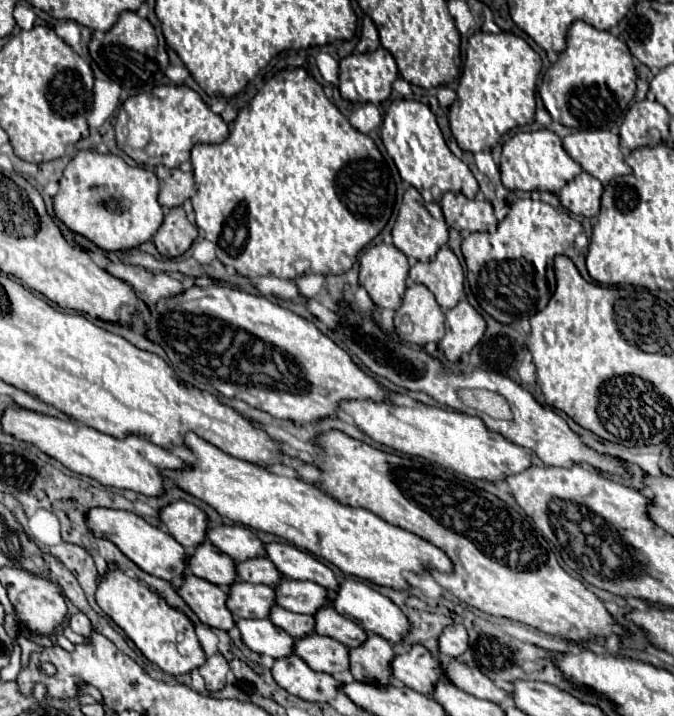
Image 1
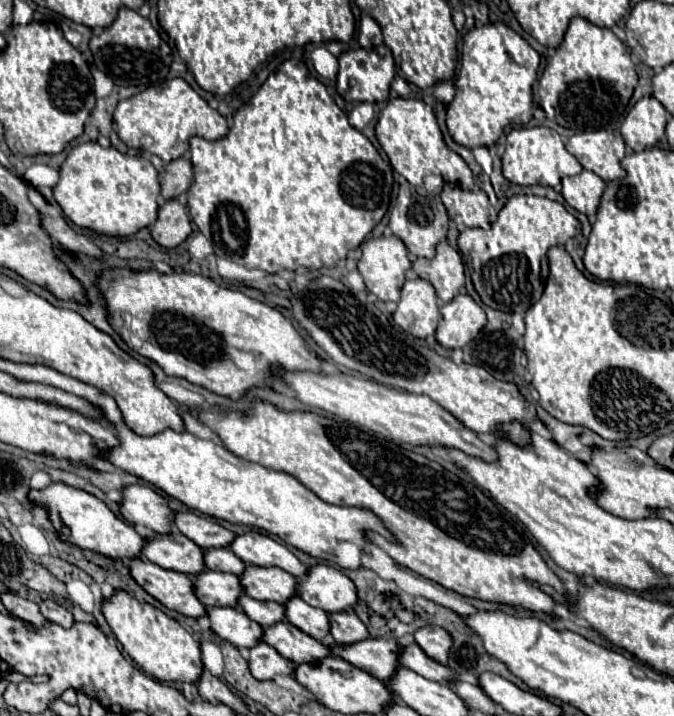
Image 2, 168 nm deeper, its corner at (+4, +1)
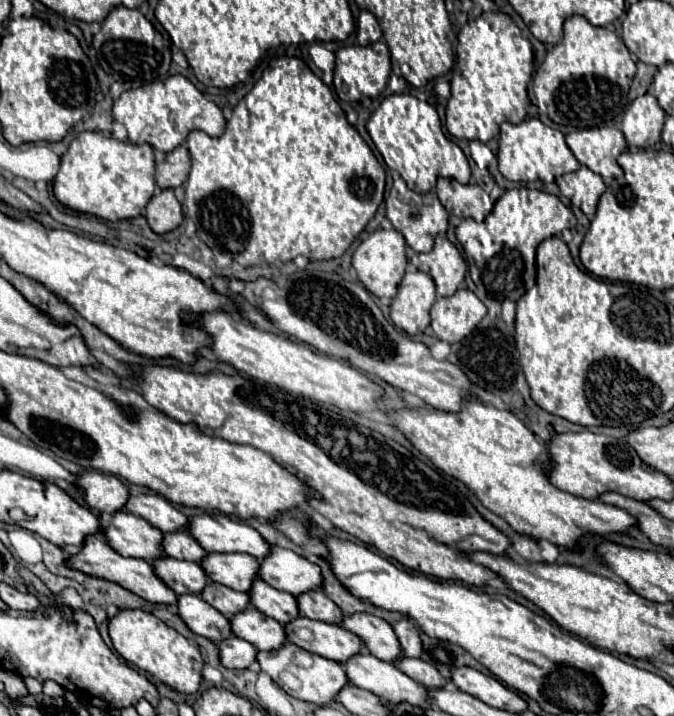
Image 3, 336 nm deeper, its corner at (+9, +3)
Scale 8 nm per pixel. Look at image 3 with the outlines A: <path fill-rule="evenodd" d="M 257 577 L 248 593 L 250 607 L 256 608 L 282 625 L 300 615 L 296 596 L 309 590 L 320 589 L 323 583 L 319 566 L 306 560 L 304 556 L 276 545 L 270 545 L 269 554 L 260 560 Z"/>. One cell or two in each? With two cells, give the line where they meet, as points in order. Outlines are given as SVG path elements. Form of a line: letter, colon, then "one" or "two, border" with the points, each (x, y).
A: two, border (258, 576), (274, 587), (288, 591), (295, 596)

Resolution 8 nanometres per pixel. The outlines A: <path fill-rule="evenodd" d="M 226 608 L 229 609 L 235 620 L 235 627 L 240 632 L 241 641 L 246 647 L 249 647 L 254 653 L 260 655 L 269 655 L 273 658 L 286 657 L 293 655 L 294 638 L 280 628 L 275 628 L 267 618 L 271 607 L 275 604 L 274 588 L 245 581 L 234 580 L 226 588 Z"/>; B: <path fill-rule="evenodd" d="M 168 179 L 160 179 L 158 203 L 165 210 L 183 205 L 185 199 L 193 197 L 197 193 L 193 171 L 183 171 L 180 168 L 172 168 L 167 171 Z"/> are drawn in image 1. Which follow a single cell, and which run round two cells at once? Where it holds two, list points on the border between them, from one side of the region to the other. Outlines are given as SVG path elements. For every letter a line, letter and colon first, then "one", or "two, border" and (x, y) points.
A: two, border (267, 618), (239, 617), (234, 619)
B: one

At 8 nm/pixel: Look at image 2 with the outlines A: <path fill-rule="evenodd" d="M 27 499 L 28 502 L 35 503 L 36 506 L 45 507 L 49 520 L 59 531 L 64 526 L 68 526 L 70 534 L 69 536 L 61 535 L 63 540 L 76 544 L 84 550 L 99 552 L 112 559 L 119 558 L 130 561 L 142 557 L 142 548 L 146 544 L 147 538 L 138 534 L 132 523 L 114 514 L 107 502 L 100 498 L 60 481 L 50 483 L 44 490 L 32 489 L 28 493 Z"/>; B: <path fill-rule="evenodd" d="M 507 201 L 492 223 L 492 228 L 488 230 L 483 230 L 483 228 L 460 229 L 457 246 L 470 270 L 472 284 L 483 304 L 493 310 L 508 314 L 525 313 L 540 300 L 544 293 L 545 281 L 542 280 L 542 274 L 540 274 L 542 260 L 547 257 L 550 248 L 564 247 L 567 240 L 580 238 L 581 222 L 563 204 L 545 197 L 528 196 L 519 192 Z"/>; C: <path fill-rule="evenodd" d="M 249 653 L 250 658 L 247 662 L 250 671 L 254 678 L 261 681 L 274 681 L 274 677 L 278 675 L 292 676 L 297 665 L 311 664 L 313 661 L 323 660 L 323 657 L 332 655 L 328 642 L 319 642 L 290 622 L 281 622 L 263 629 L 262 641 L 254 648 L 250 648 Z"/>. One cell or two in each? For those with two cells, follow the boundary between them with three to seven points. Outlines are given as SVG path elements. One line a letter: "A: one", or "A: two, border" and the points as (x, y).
A: one
B: one
C: two, border (261, 641), (268, 643), (295, 666)

